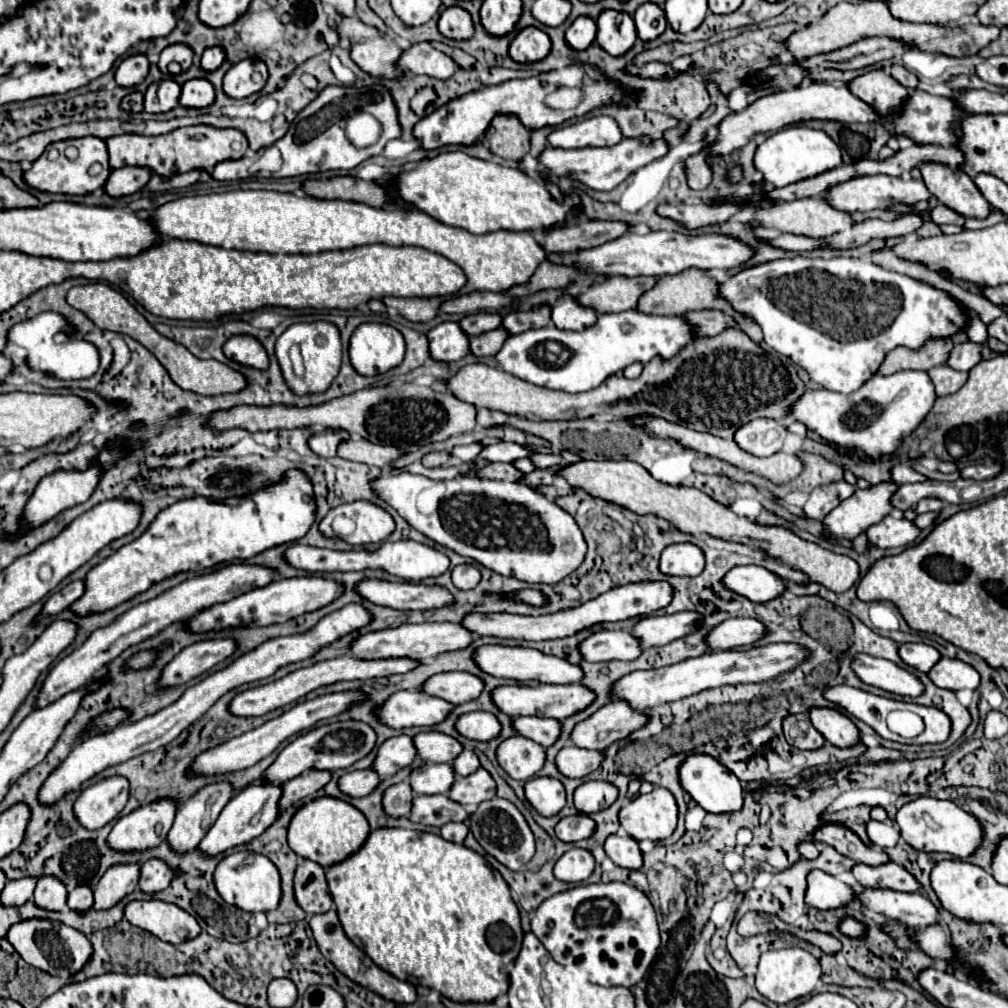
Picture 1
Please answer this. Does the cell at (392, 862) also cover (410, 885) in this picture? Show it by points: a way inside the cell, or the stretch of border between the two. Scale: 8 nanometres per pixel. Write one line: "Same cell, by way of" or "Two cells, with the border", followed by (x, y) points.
Same cell, by way of (392, 882)

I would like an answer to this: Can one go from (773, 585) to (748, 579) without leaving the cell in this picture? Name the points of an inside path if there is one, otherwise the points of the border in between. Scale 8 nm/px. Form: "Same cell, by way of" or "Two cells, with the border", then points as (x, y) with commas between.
Same cell, by way of (760, 584)

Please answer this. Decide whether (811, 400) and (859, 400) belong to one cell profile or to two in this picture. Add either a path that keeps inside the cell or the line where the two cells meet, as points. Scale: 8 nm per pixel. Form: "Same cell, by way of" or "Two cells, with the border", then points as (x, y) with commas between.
Same cell, by way of (833, 408)

